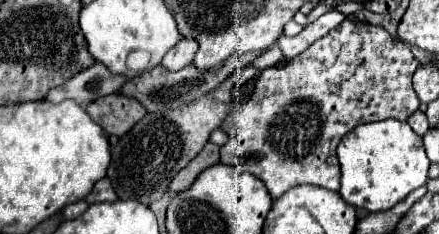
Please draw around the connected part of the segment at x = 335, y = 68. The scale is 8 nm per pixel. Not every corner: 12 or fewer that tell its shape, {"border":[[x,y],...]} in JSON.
{"border":[[348,19],[262,71],[220,161],[338,191],[354,127],[408,121],[418,61]]}

